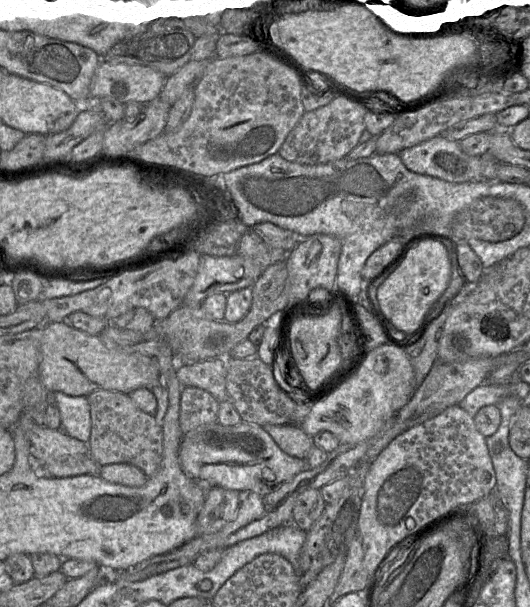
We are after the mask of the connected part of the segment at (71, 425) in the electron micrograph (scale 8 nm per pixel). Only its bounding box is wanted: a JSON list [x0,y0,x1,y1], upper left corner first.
[50,392,91,445]

